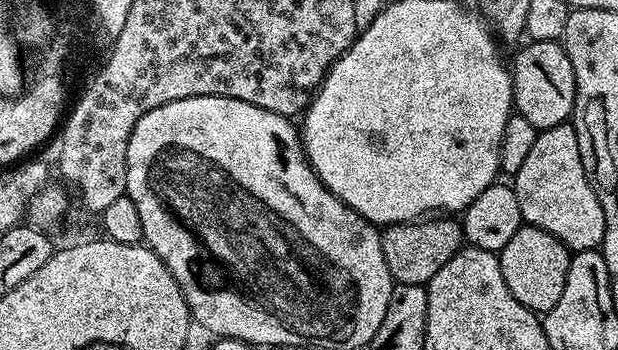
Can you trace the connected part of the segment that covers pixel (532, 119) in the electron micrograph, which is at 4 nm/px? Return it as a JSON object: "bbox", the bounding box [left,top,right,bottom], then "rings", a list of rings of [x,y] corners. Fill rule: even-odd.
{"bbox":[510,41,575,132],"rings":[[[531,41],[528,47],[520,46],[515,55],[515,64],[510,64],[511,84],[513,85],[513,107],[518,115],[525,117],[529,125],[533,125],[538,132],[553,129],[553,125],[561,125],[572,118],[575,109],[575,78],[573,65],[565,53],[562,42],[559,41]]]}

